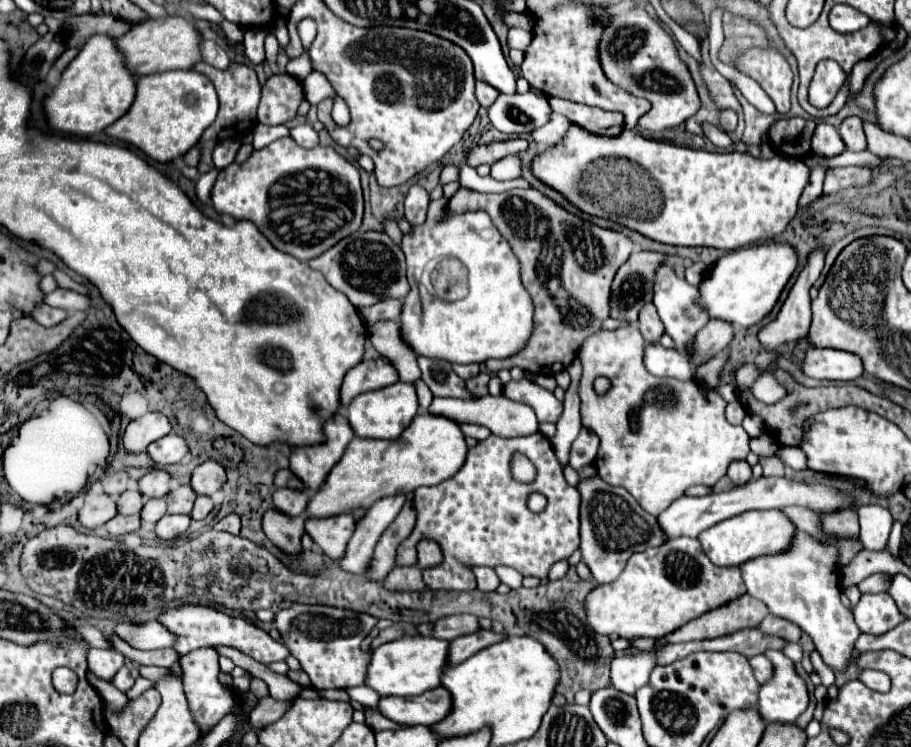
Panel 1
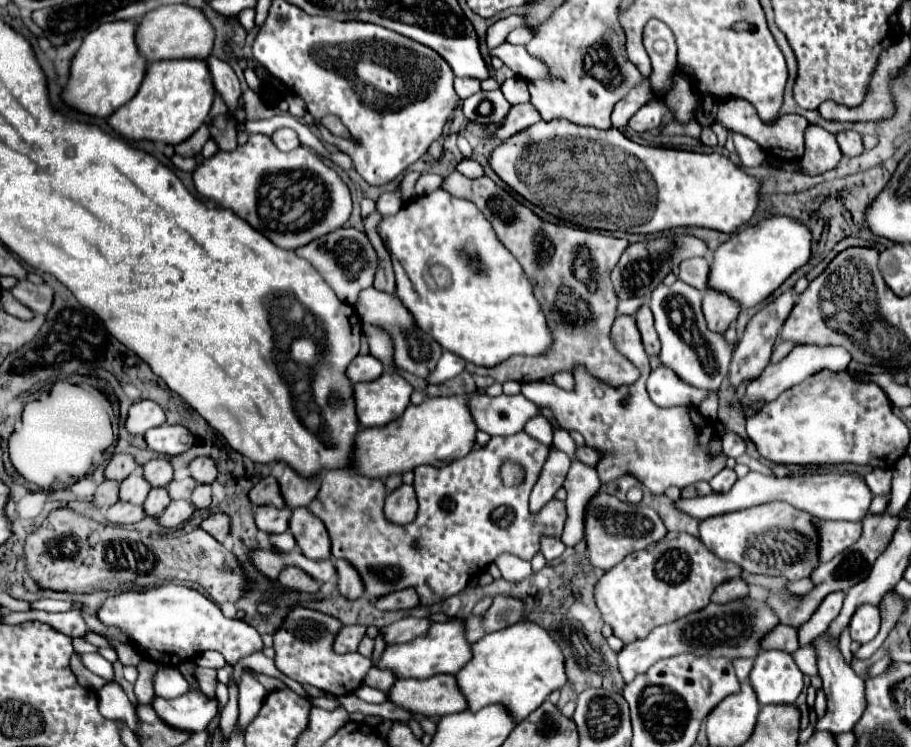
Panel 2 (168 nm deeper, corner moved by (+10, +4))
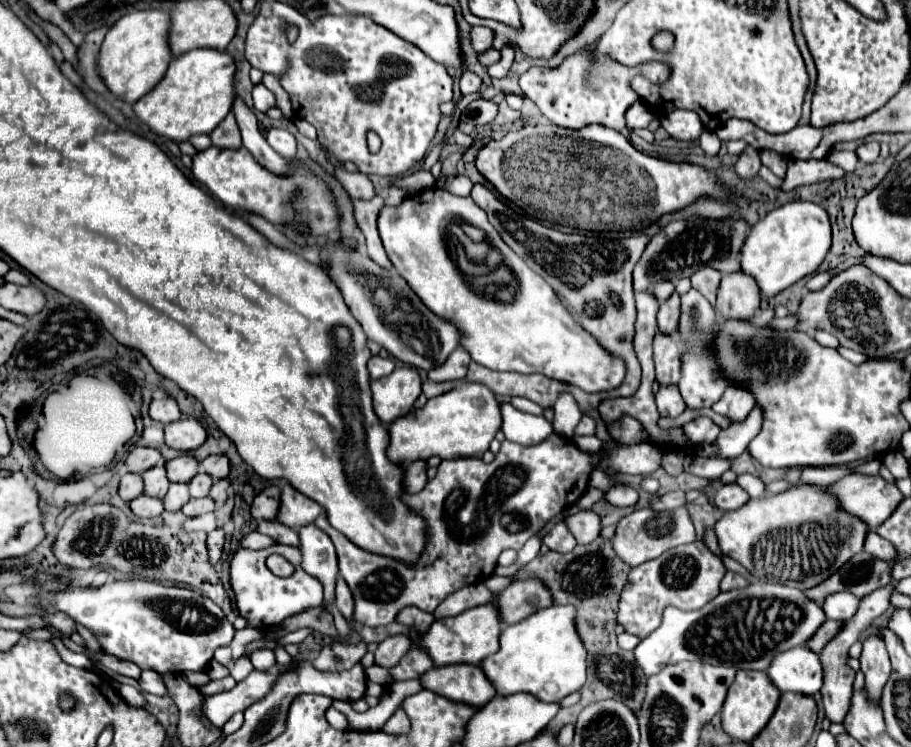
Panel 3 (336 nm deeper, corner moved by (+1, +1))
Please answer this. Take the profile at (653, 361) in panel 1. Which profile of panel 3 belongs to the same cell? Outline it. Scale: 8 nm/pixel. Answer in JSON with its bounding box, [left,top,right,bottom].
[656,385,686,417]

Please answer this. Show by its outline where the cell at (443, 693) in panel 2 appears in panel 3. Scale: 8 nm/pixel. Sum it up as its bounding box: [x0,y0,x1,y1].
[422,663,496,707]

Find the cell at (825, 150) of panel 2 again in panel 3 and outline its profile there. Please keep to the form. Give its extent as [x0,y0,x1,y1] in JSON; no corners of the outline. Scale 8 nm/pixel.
[828,151,858,173]

